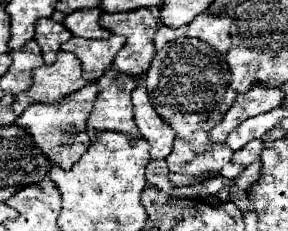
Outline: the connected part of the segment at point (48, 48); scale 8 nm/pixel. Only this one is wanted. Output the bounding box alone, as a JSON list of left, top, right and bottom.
[36,19,72,63]

